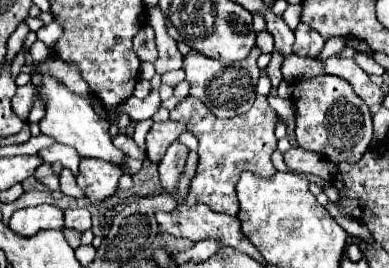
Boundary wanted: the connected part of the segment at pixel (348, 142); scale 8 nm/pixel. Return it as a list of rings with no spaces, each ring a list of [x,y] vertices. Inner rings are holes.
[[[315,76],[293,82],[293,100],[297,112],[297,142],[303,150],[319,152],[333,164],[359,162],[373,140],[373,122],[369,106],[355,94],[353,86],[339,76]]]

